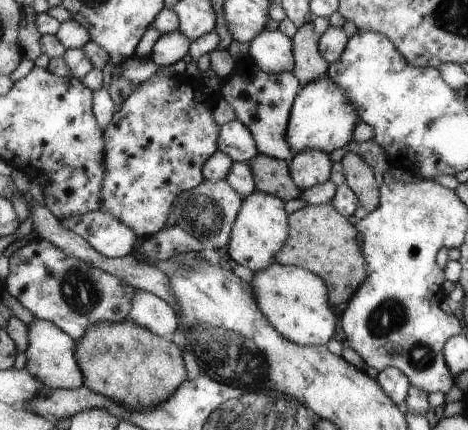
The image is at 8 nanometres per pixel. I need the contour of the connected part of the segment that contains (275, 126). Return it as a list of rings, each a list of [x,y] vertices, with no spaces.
[[[241,59],[236,62],[233,75],[224,79],[220,98],[227,100],[233,106],[236,119],[248,126],[260,154],[290,162],[296,153],[286,134],[292,105],[301,88],[302,83],[293,72],[267,73],[255,63]]]

